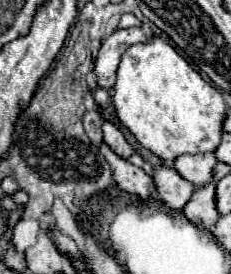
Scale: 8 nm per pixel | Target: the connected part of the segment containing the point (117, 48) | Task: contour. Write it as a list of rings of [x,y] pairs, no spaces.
[[[131,27],[131,29],[117,29],[111,37],[107,37],[101,43],[95,57],[95,69],[93,69],[97,75],[99,87],[111,89],[115,85],[115,69],[119,65],[123,51],[141,41],[147,41],[147,35],[139,27]]]

